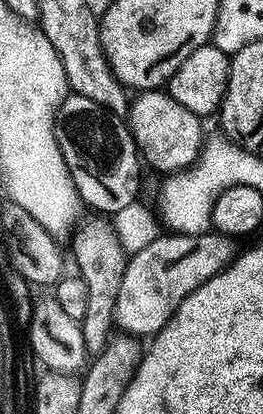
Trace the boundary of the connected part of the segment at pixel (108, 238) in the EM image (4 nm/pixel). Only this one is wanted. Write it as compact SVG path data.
M89 215L81 226L74 228L73 261L77 264L76 272L87 283L87 315L80 321L83 343L89 355L102 353L114 332L116 300L119 297L120 284L123 283L127 254L116 235L112 220L101 215Z

